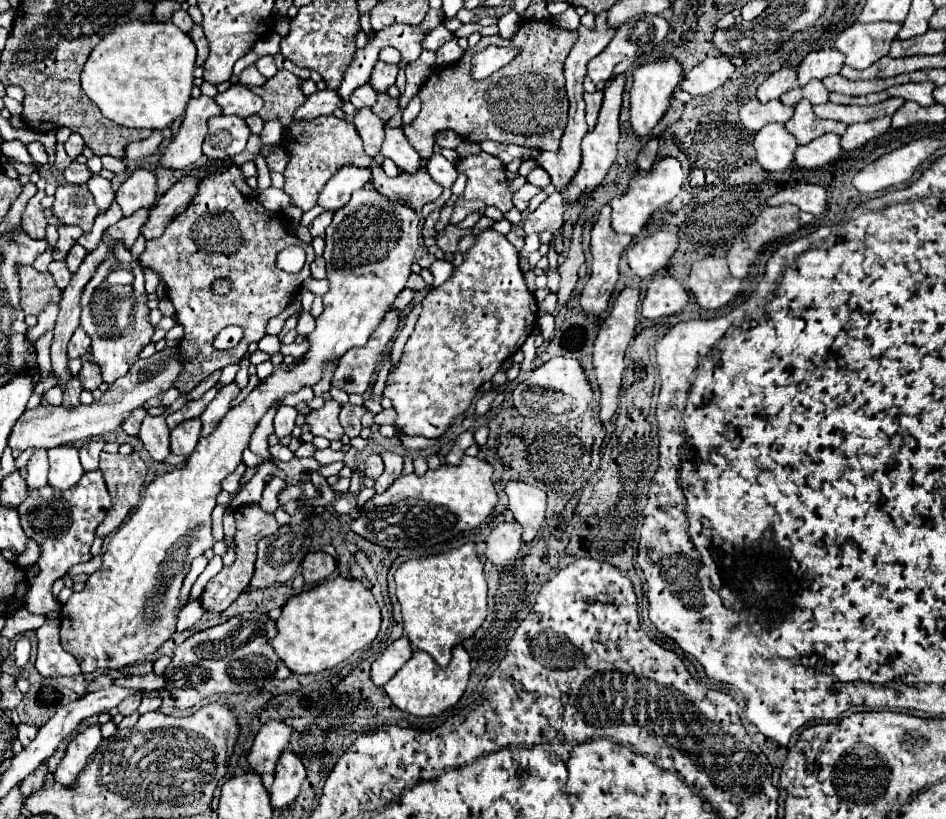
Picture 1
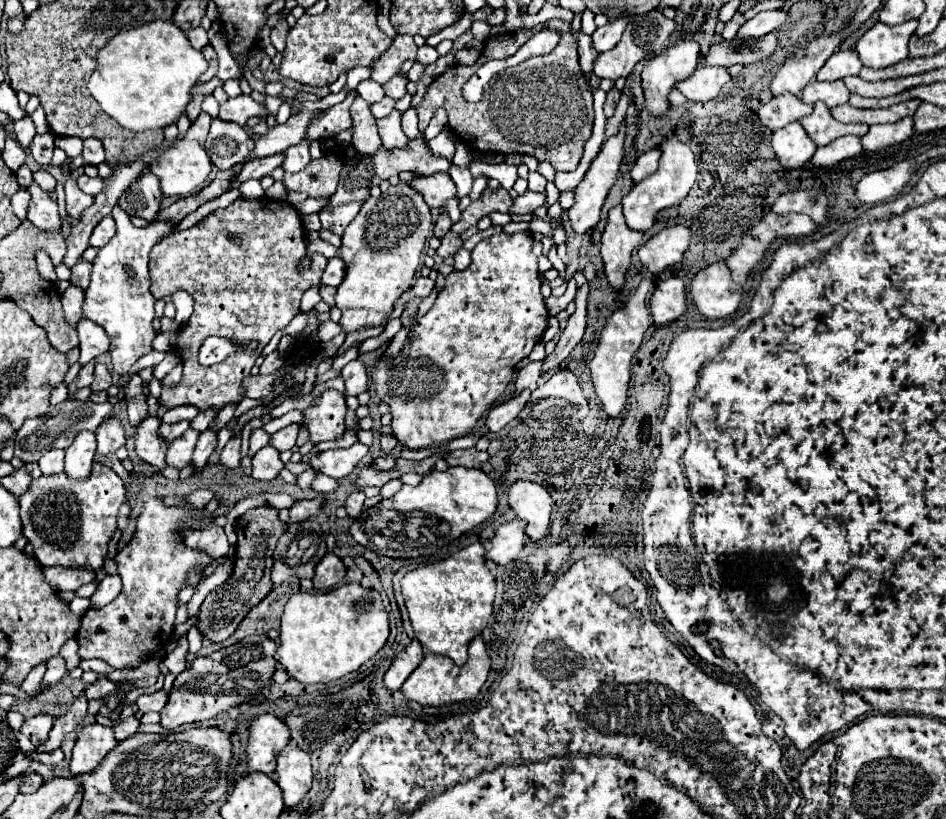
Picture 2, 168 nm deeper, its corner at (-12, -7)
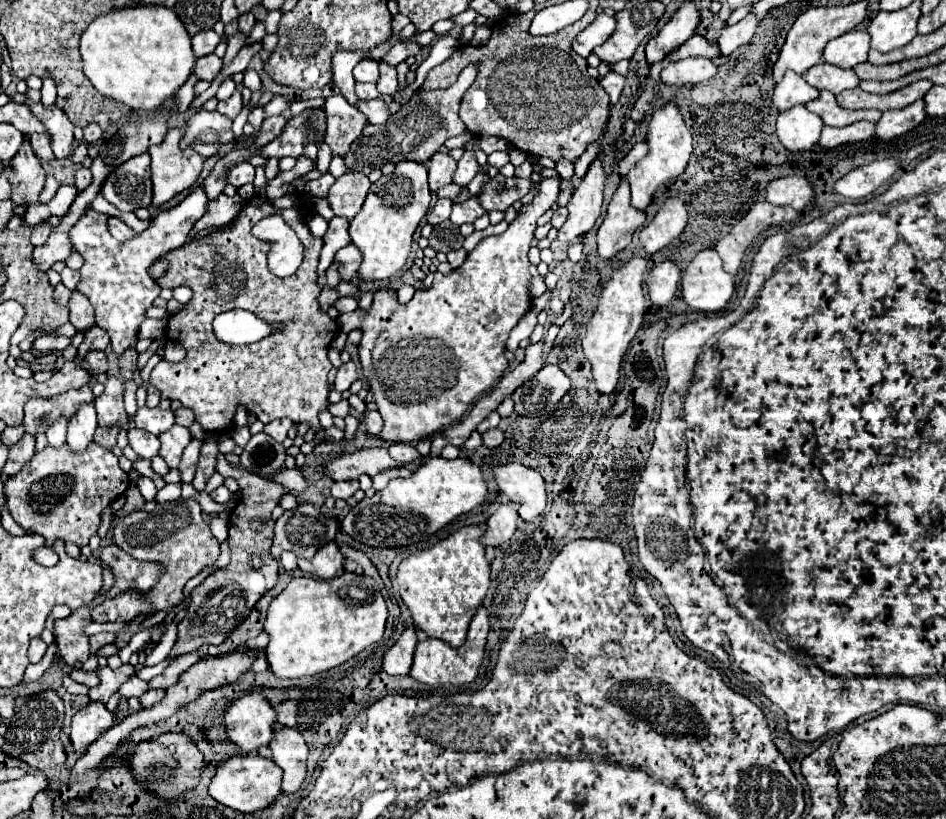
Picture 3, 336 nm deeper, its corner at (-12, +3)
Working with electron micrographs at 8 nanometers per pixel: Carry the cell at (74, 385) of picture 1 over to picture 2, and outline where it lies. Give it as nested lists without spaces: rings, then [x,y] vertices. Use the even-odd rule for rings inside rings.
[[[91,360],[89,364],[85,364],[81,368],[77,378],[69,384],[69,392],[77,392],[79,388],[89,388],[91,386],[91,382],[93,382],[93,366],[95,366],[95,360]]]

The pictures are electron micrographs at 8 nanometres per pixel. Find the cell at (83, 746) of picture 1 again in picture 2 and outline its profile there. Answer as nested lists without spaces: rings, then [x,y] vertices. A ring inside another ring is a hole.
[[[89,724],[81,728],[75,748],[73,748],[73,758],[69,762],[71,774],[89,774],[93,772],[101,760],[117,746],[115,732],[113,728],[101,726],[101,724]]]

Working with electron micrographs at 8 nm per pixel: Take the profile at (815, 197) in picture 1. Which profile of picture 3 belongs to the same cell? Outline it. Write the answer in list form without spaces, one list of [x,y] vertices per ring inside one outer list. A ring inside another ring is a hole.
[[[787,176],[771,180],[766,187],[765,200],[775,206],[791,206],[803,210],[811,202],[813,190],[809,182],[801,176]]]

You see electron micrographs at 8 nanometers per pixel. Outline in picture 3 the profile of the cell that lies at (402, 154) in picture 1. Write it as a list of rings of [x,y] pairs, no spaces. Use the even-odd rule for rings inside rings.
[[[375,98],[375,100],[357,100],[359,110],[367,116],[369,124],[385,124],[389,120],[389,110],[387,104],[383,102],[383,98]]]

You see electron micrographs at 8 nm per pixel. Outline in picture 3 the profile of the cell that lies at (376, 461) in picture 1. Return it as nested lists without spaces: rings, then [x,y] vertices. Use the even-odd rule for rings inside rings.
[[[391,444],[389,446],[389,456],[395,458],[397,462],[401,464],[409,464],[409,462],[415,462],[415,460],[421,460],[423,456],[417,452],[415,446],[409,446],[409,444]]]

